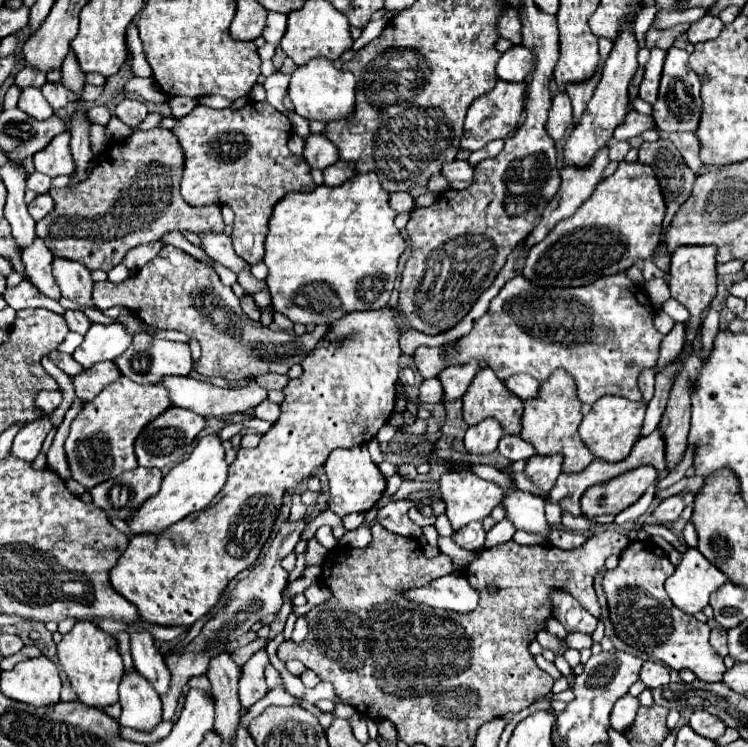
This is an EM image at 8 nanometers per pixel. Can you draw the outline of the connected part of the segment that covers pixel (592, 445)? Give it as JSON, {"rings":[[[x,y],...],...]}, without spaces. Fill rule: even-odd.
{"rings":[[[607,395],[607,397],[601,397],[599,401],[595,401],[591,413],[583,417],[583,421],[579,425],[579,435],[595,457],[609,461],[609,463],[619,463],[629,457],[633,445],[639,441],[643,417],[645,417],[643,403],[635,403],[625,397]]]}

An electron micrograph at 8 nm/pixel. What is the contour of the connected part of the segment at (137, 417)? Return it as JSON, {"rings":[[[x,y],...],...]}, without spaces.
{"rings":[[[129,377],[113,381],[93,401],[85,403],[83,411],[71,423],[71,433],[65,441],[71,477],[85,489],[93,489],[101,481],[135,469],[137,459],[133,441],[137,439],[137,433],[149,423],[149,419],[163,413],[165,407],[171,407],[171,403],[161,385],[139,385]]]}

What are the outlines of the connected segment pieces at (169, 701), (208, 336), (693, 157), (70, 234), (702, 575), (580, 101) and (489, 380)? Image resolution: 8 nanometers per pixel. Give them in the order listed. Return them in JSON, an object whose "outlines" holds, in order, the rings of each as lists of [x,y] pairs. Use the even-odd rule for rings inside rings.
{"outlines":[[[[285,521],[283,527],[279,529],[277,537],[273,539],[265,559],[257,567],[253,567],[253,571],[243,581],[239,581],[235,589],[229,591],[227,603],[203,625],[201,633],[185,647],[185,651],[177,653],[177,655],[165,655],[167,667],[171,671],[171,691],[161,699],[167,721],[175,713],[175,705],[181,695],[181,687],[187,685],[189,677],[205,673],[205,669],[209,665],[209,657],[213,657],[213,653],[221,653],[221,649],[227,649],[227,645],[231,641],[235,641],[237,637],[247,633],[251,629],[251,625],[257,623],[261,617],[277,613],[281,609],[281,591],[287,585],[287,571],[281,567],[281,559],[293,551],[295,543],[301,537],[301,531],[303,531],[303,521],[299,521],[299,523]]],[[[163,245],[157,257],[121,283],[95,283],[93,301],[97,301],[101,311],[121,305],[153,327],[183,331],[197,339],[201,343],[199,373],[205,377],[217,375],[225,379],[243,379],[263,373],[285,375],[295,363],[301,363],[329,331],[327,327],[315,327],[313,333],[297,337],[285,331],[261,327],[259,321],[249,319],[241,311],[237,295],[231,287],[221,283],[219,275],[211,267],[173,245]]],[[[653,127],[653,129],[659,133],[659,137],[669,139],[669,141],[673,141],[673,143],[675,143],[675,147],[677,147],[677,149],[679,149],[679,153],[683,155],[683,159],[685,159],[687,167],[689,167],[689,169],[693,169],[693,173],[695,173],[695,175],[699,175],[699,173],[703,173],[703,171],[705,171],[705,165],[703,165],[703,163],[701,163],[701,159],[699,159],[699,141],[697,141],[697,137],[695,137],[693,133],[683,133],[683,131],[663,133],[663,131],[659,131],[657,127]]],[[[149,129],[149,131],[133,131],[129,137],[111,143],[97,165],[93,167],[91,175],[77,183],[75,187],[65,189],[51,189],[49,195],[55,201],[53,213],[37,221],[37,235],[49,245],[53,255],[69,257],[71,261],[79,261],[89,271],[101,269],[111,271],[115,265],[121,263],[125,253],[137,245],[159,241],[165,233],[171,231],[191,231],[191,233],[223,233],[225,223],[221,217],[221,207],[215,205],[201,205],[193,207],[177,193],[177,185],[181,183],[181,173],[185,169],[185,153],[181,149],[179,139],[171,129]]],[[[689,547],[675,573],[665,581],[665,591],[681,611],[695,615],[709,603],[709,593],[717,591],[723,583],[727,583],[727,577],[697,549]]],[[[599,65],[597,73],[595,73],[595,77],[593,77],[593,81],[591,81],[589,85],[567,85],[567,87],[565,87],[565,91],[567,91],[569,97],[571,97],[573,123],[577,123],[577,121],[581,119],[581,115],[583,115],[583,111],[585,111],[585,107],[587,107],[591,95],[593,95],[593,89],[595,89],[595,85],[597,85],[597,81],[599,81],[599,71],[601,71],[601,65]]],[[[485,367],[475,375],[463,395],[463,417],[467,425],[477,425],[479,421],[493,417],[501,423],[505,433],[519,435],[523,401],[501,383],[493,369]]]]}

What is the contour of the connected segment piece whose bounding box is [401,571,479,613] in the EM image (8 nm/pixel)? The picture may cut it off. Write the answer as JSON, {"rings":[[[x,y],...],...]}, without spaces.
{"rings":[[[453,571],[423,587],[405,589],[401,591],[401,597],[413,603],[423,603],[429,607],[457,611],[457,613],[473,611],[479,601],[477,591],[467,583],[463,571]]]}

